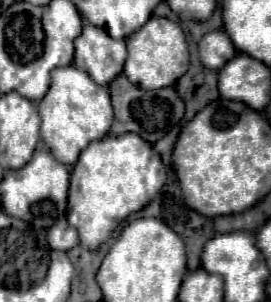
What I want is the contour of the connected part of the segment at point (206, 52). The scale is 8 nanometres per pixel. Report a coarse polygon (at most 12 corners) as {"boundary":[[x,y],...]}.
{"boundary":[[222,29],[198,43],[202,65],[222,69],[236,55]]}

